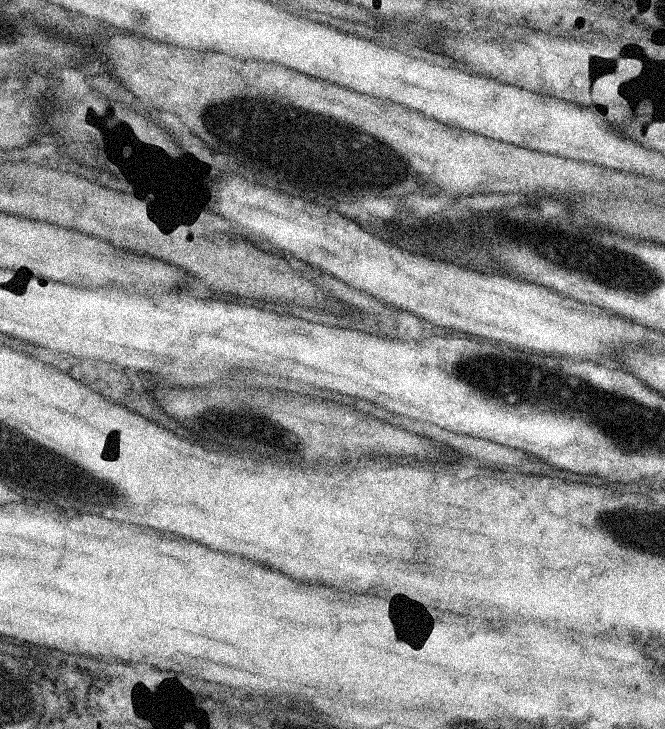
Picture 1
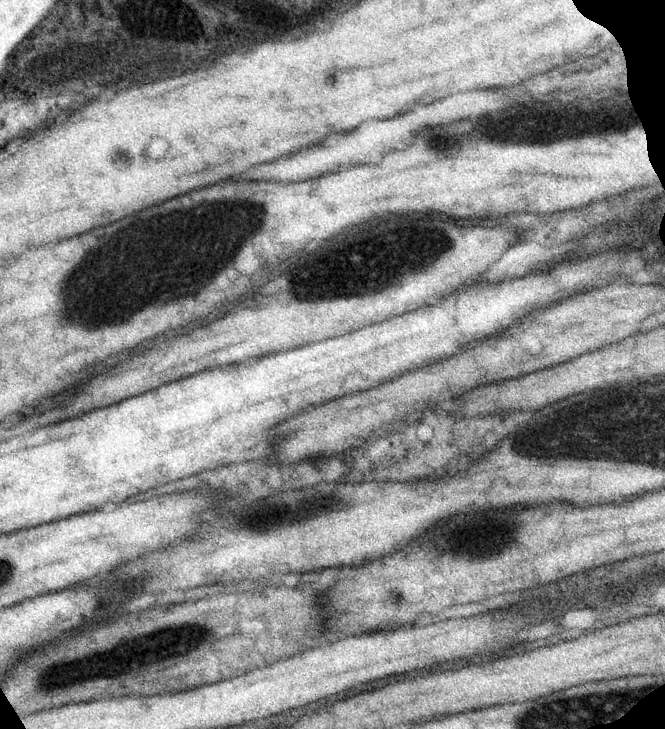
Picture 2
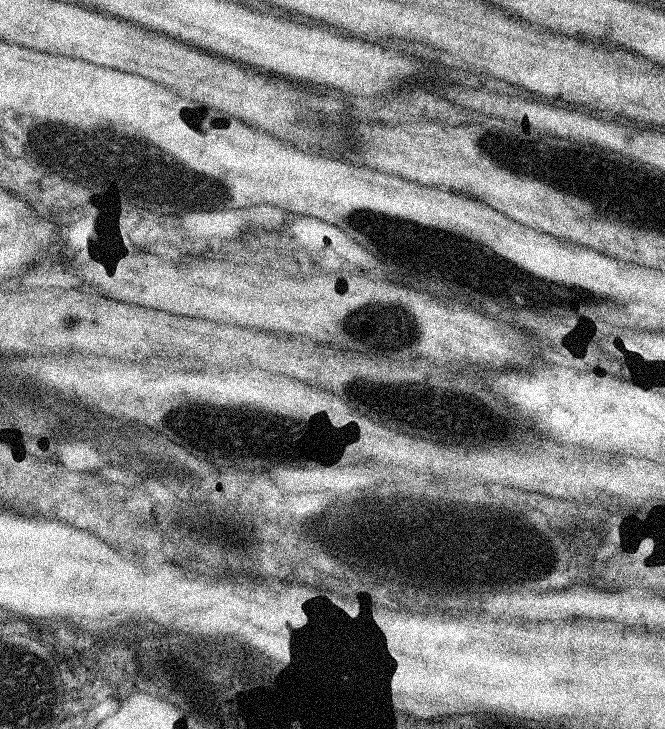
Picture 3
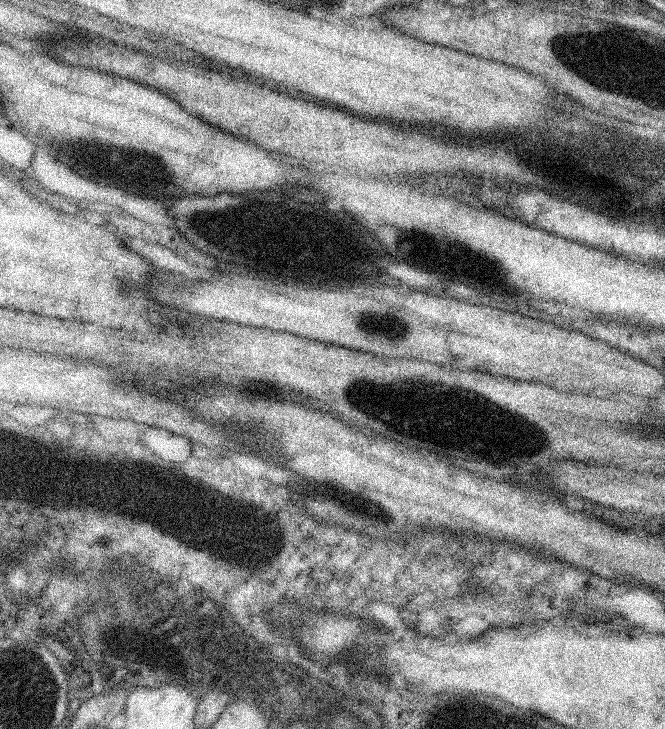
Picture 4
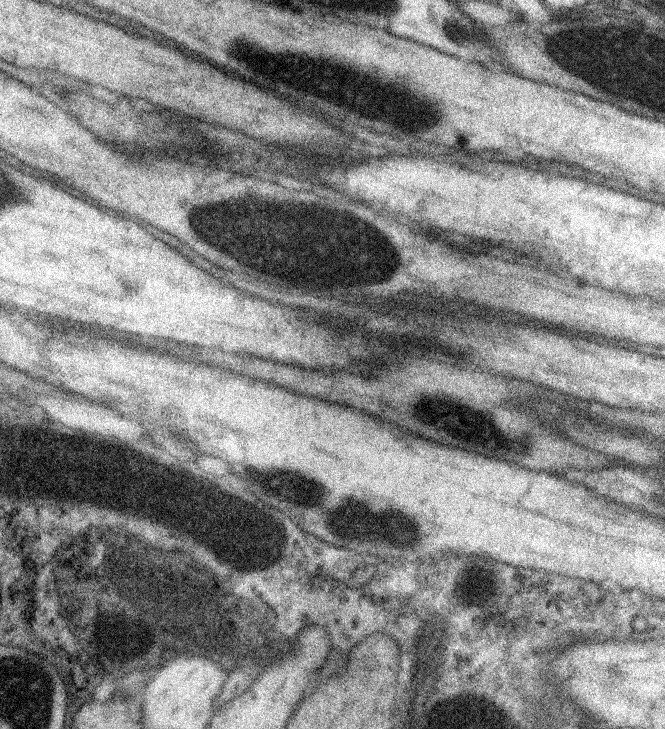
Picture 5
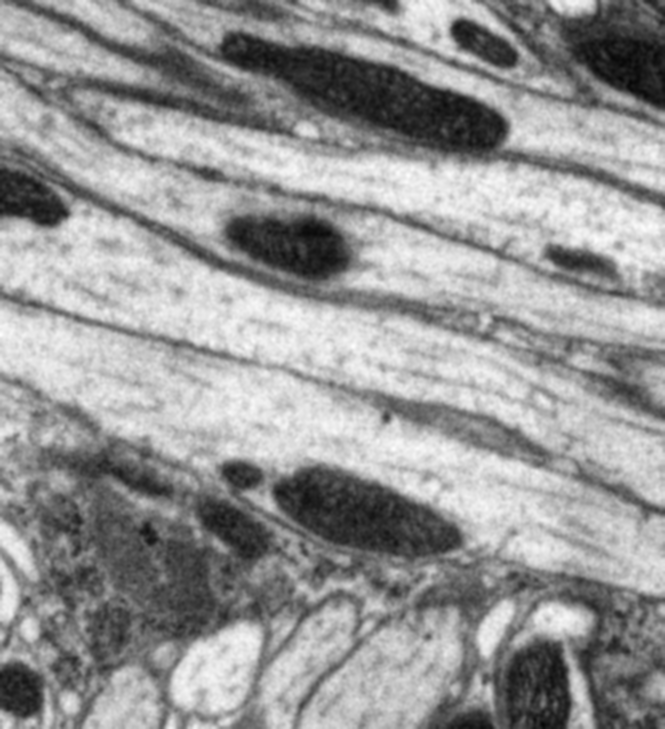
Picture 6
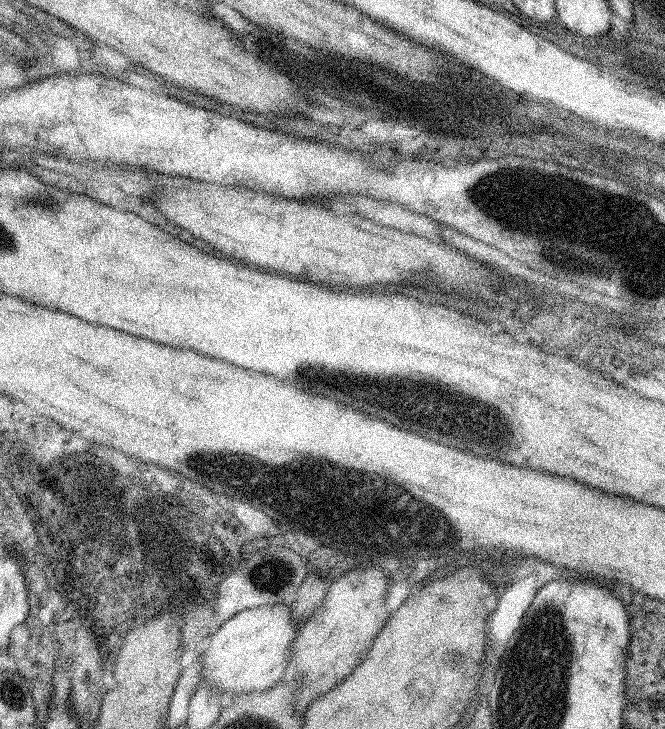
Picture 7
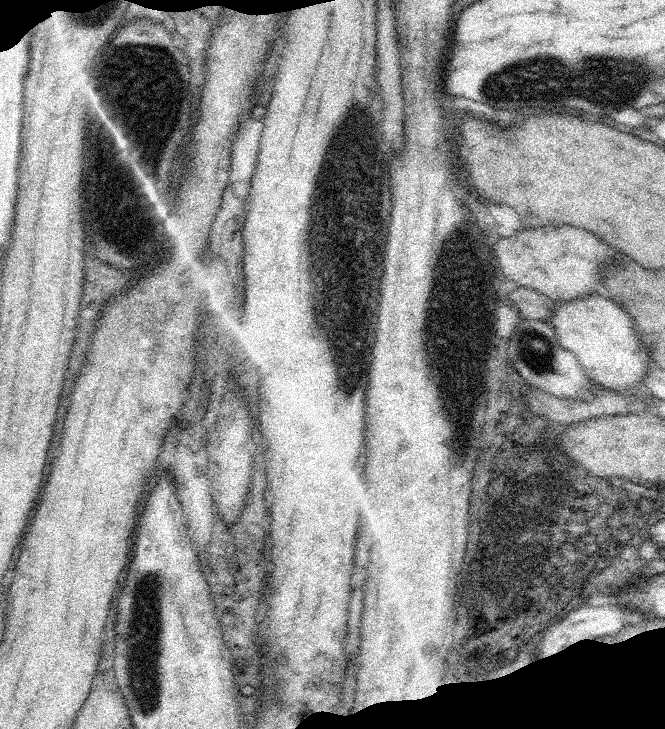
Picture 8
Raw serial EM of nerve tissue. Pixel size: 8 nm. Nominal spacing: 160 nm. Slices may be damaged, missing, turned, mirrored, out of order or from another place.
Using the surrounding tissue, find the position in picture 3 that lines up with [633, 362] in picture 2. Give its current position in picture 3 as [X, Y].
[77, 206]

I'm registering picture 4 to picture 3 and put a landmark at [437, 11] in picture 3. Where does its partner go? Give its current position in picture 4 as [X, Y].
[437, 11]

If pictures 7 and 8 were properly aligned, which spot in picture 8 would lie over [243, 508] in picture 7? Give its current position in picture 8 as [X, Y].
[492, 407]

